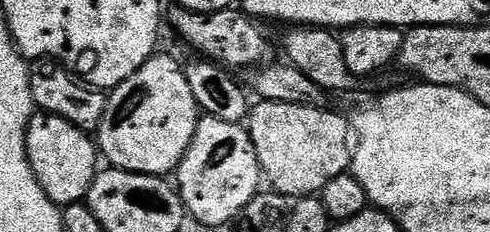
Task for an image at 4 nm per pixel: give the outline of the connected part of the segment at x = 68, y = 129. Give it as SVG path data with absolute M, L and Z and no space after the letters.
M52 113L33 116L27 135L27 151L30 159L30 167L50 200L61 207L65 205L75 205L83 202L88 195L88 189L92 185L92 180L96 178L98 166L96 166L96 157L98 161L98 145L95 140L88 138L89 134L80 129L74 123L66 119L56 117Z

